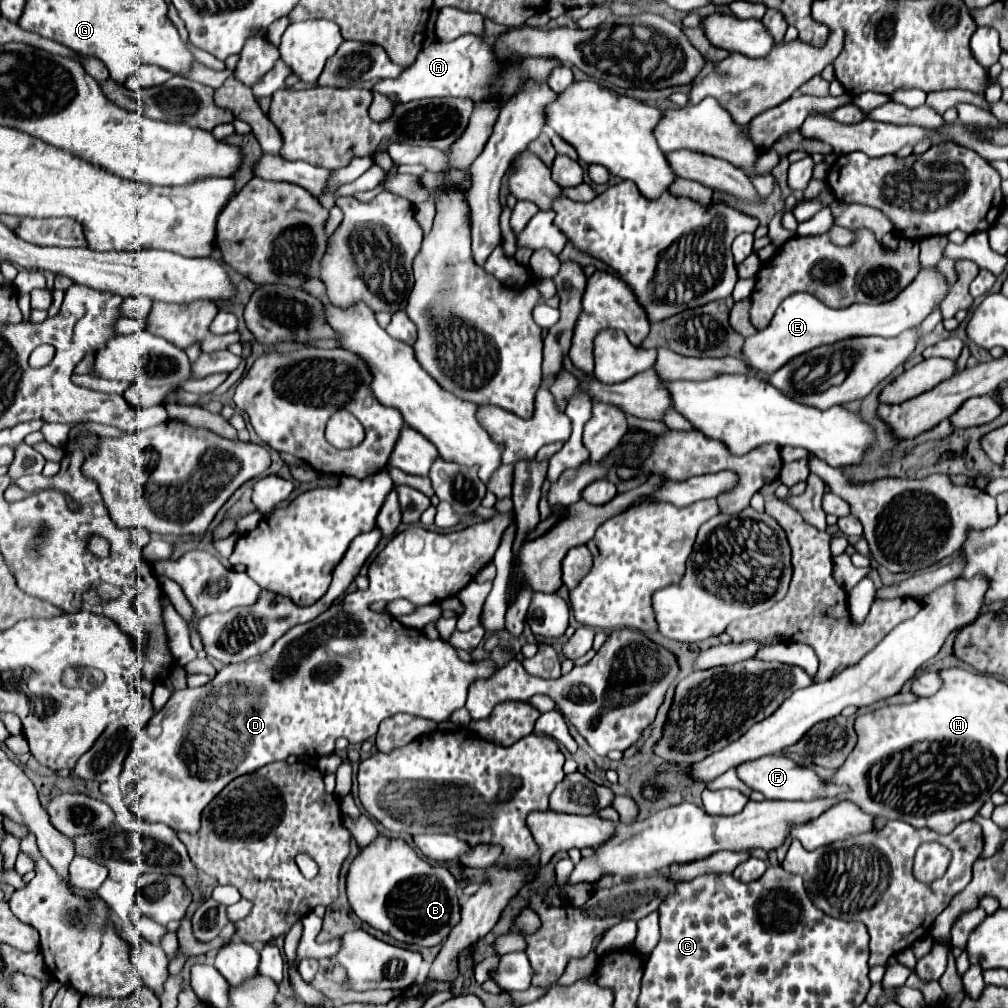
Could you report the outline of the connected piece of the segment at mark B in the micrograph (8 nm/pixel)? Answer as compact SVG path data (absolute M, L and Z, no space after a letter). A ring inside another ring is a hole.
M379 835L371 845L363 847L359 857L351 863L347 875L347 897L353 913L361 921L387 933L395 941L409 943L409 945L419 945L419 947L441 945L451 933L451 929L461 921L457 883L453 875L445 867L435 867L425 859L421 859L405 841L387 839L383 835Z

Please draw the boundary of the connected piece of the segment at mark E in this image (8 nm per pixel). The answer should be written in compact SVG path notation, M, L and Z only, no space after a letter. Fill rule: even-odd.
M921 267L921 273L915 277L915 281L909 287L905 287L893 301L879 303L879 305L855 303L845 309L831 309L811 293L793 293L779 305L775 317L765 329L757 331L753 337L747 337L745 361L749 361L753 369L761 369L761 373L773 375L793 357L821 345L837 343L849 337L869 337L869 335L897 337L905 329L917 327L933 311L933 307L945 299L947 291L949 285L935 267L929 269Z

